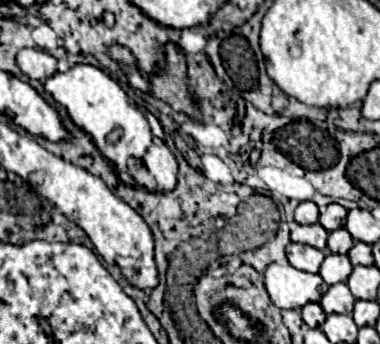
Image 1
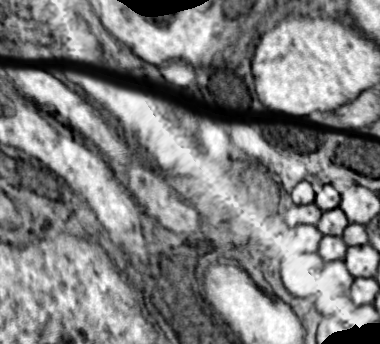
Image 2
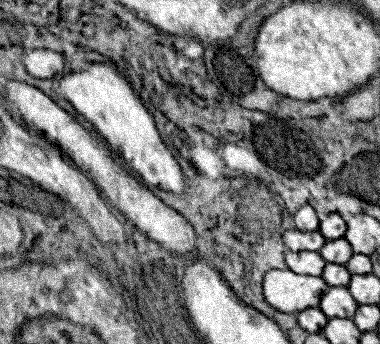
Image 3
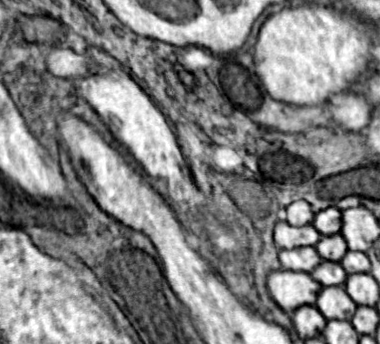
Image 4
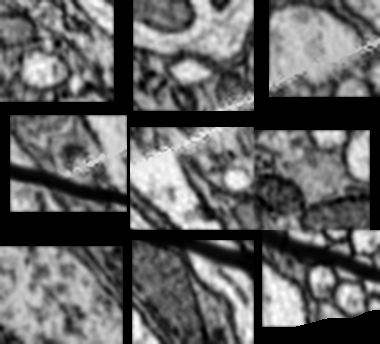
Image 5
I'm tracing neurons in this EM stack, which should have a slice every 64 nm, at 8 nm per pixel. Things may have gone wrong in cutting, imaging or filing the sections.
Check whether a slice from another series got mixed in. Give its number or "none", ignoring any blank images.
none

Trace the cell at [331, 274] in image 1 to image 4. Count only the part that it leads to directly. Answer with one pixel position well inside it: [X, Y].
[331, 274]

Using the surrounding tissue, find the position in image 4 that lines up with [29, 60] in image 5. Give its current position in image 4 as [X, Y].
[62, 58]

